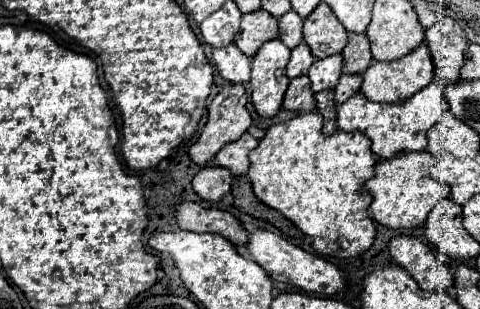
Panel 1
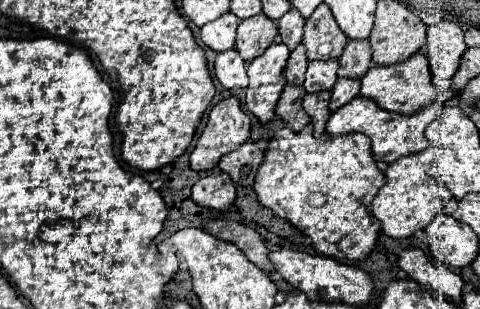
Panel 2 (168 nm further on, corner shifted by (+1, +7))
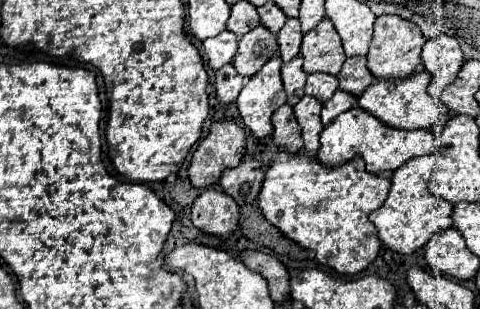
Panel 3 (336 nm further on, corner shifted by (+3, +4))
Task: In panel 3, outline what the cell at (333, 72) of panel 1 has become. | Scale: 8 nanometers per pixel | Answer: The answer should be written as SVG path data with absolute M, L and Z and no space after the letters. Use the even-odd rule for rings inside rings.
M312 73L312 75L308 75L304 93L310 95L310 97L316 97L318 101L324 103L324 101L328 101L334 95L336 89L338 89L338 79L334 75Z

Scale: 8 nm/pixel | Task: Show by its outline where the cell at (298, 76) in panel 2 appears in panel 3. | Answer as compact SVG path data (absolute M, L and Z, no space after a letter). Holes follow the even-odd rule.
M300 55L294 57L292 61L284 63L282 79L284 79L284 89L288 93L288 103L294 107L304 97L304 83L306 83L306 73L302 69Z

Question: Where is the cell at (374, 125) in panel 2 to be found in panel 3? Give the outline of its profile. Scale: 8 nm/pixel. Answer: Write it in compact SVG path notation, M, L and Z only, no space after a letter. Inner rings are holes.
M352 107L346 113L338 115L334 123L324 127L320 135L322 147L318 149L318 161L326 167L338 167L360 155L366 163L368 173L380 173L380 171L396 171L402 163L406 163L412 157L428 155L436 151L434 135L430 129L412 129L412 131L402 131L402 129L392 129L386 127L382 121L374 119L368 111L360 107Z

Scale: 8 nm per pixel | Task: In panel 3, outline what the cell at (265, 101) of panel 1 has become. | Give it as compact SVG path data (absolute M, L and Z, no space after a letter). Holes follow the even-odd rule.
M272 57L256 75L252 75L246 87L238 95L238 115L242 123L252 131L254 137L264 139L272 133L270 117L286 103L286 93L282 87L282 59Z

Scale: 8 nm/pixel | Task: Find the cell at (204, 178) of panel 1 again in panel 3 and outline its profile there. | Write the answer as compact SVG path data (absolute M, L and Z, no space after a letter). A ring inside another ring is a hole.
M206 189L192 205L192 223L206 235L228 239L238 227L238 205L220 189Z

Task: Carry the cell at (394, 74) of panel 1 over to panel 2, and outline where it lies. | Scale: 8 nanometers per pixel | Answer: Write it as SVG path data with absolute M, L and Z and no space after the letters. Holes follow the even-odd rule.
M422 52L412 54L408 60L390 64L390 66L372 66L364 78L362 78L362 88L360 94L374 100L378 106L390 112L400 112L400 114L412 114L424 108L428 102L438 98L438 90L432 84L432 74L430 74L430 64Z

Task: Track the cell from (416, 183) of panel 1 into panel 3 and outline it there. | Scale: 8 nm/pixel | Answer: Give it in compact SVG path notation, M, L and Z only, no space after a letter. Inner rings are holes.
M430 153L426 157L414 157L406 161L402 167L398 167L392 177L392 189L388 199L380 209L376 209L370 215L370 221L378 229L378 239L396 253L412 255L414 251L424 247L424 243L434 233L452 227L454 205L444 199L436 199L428 189L428 179L436 165L436 159L438 159L438 153Z

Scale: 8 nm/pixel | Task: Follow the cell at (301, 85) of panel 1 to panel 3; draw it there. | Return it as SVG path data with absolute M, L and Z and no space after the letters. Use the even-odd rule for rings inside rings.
M286 103L282 105L274 115L272 115L272 125L274 125L274 143L280 149L286 149L288 153L300 153L304 149L302 143L302 133L300 133L300 125L294 117L292 107Z

